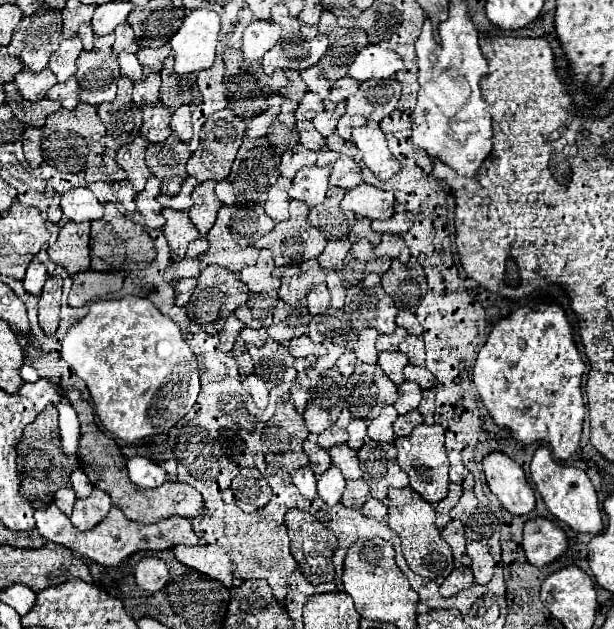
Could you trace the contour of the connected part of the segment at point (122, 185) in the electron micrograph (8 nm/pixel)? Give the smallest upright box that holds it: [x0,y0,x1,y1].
[114,180,136,204]

